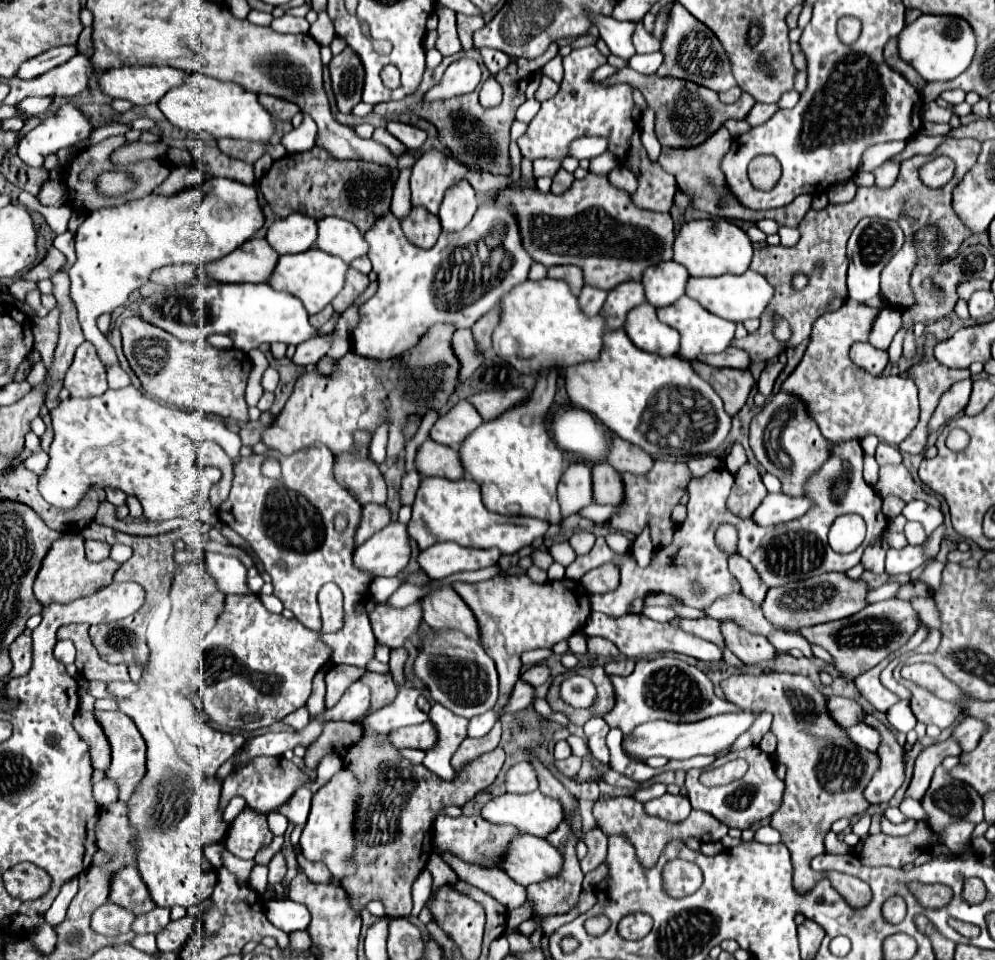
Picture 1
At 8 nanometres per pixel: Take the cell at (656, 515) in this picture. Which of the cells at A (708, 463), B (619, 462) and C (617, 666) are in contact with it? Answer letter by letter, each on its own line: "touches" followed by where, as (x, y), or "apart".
A: touches (689, 468)
B: touches (638, 473)
C: apart

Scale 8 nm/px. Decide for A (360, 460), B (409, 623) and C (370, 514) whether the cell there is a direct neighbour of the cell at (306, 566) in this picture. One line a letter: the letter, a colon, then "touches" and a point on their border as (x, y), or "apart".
A: touches (341, 484)
B: touches (372, 629)
C: touches (357, 527)

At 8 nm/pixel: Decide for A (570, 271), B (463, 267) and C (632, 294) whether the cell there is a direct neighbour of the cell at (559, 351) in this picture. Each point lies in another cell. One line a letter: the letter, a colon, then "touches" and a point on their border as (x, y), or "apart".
A: touches (566, 284)
B: touches (510, 291)
C: touches (604, 319)

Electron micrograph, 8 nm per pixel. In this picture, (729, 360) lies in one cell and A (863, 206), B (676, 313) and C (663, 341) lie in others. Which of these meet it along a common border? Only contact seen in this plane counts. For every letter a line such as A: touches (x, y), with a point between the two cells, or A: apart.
A: touches (742, 350)
B: touches (713, 353)
C: apart

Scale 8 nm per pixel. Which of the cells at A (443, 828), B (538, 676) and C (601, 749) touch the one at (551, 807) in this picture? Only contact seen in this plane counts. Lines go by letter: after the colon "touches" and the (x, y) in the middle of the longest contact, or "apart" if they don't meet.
A: touches (500, 823)
B: apart
C: apart

